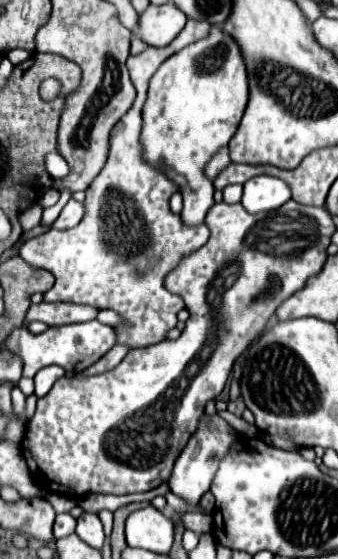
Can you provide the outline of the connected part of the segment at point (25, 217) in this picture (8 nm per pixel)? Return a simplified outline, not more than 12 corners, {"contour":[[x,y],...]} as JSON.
{"contour":[[34,204],[21,212],[24,232],[41,222],[43,208]]}

